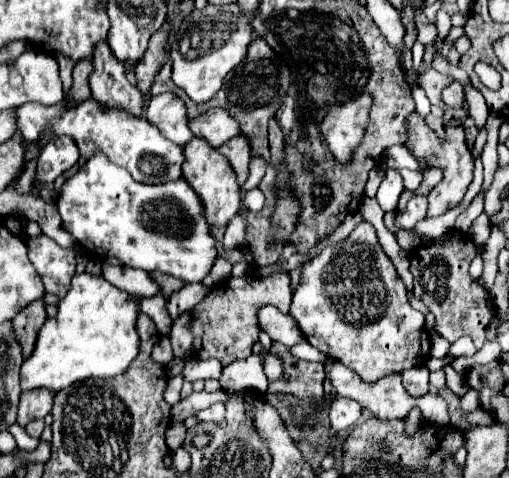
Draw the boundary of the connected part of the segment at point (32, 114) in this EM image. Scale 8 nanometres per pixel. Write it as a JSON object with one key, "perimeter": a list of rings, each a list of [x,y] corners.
{"perimeter":[[[92,98],[84,100],[84,104],[72,104],[68,110],[68,100],[52,106],[44,104],[24,104],[16,110],[18,128],[22,130],[28,142],[34,142],[48,124],[56,136],[70,136],[84,160],[90,160],[96,152],[104,152],[108,160],[116,166],[126,168],[134,180],[144,184],[160,184],[166,180],[178,178],[182,172],[184,154],[182,148],[172,144],[168,138],[160,136],[158,128],[152,128],[146,118],[132,116],[132,112],[120,112],[120,108],[100,108]]]}

